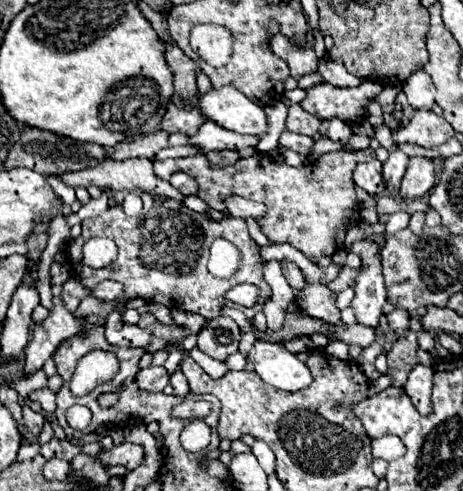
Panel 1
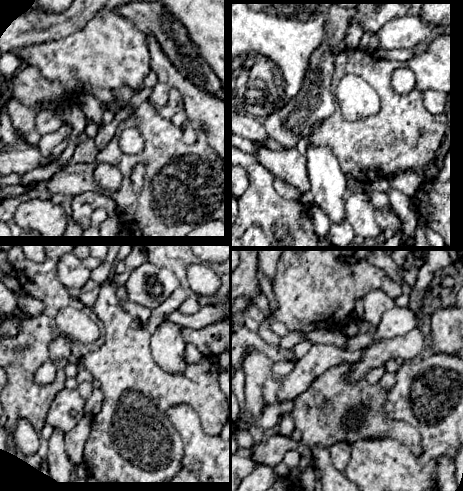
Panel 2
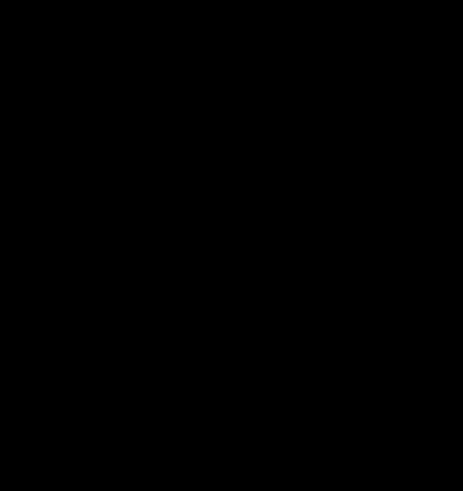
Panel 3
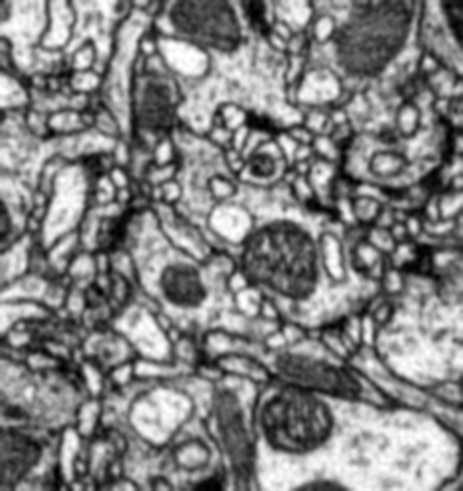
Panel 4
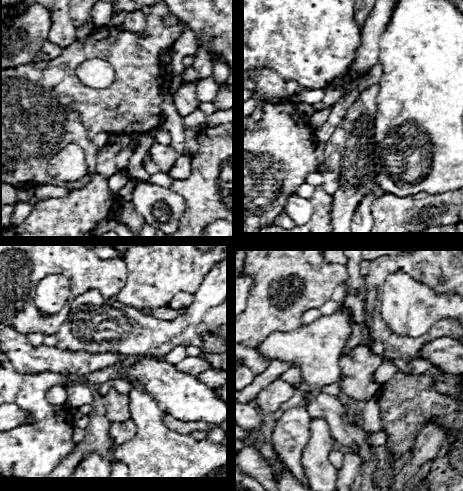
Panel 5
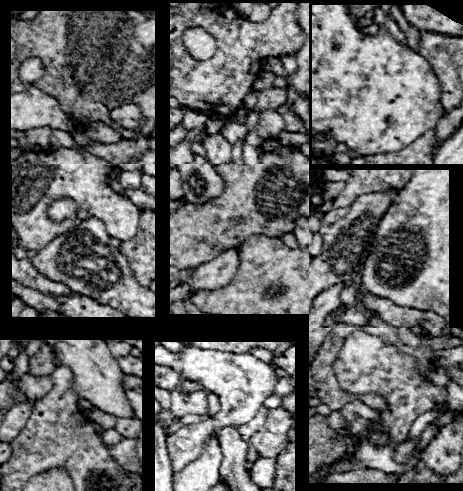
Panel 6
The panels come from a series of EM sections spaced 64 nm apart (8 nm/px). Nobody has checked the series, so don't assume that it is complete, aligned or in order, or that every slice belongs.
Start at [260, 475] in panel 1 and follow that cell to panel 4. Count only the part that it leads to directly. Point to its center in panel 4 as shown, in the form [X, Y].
[291, 6]

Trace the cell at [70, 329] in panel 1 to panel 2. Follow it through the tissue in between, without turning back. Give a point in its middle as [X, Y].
[21, 160]

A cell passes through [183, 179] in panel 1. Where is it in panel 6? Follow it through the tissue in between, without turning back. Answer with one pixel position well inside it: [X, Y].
[305, 234]

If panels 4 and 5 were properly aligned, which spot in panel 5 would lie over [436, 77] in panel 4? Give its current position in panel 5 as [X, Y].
[54, 48]

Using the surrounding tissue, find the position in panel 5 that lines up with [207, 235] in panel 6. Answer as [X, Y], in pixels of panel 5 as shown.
[191, 252]

